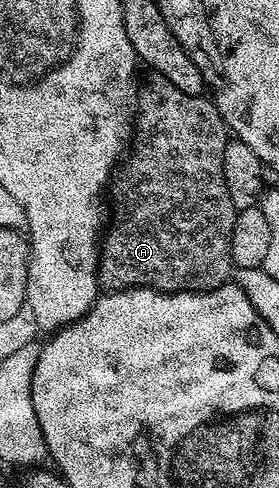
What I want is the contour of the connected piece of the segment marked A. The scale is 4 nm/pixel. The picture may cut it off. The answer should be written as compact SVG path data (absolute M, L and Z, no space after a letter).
M152 73L149 78L136 94L135 133L127 154L128 162L126 157L111 186L116 200L116 222L109 229L107 226L100 242L98 281L108 291L147 287L157 291L205 293L229 284L234 273L230 243L238 210L230 199L230 191L226 191L222 167L230 133L215 100L208 98L207 101L204 95L186 95L161 73Z

